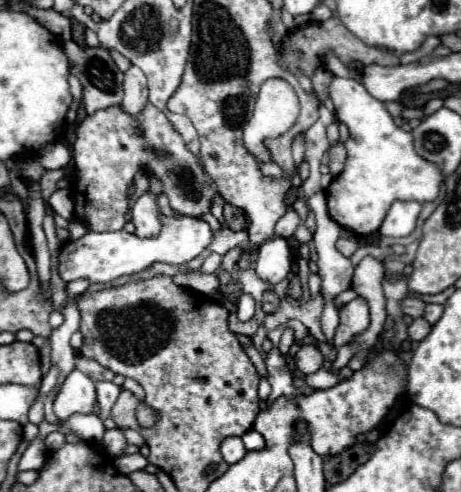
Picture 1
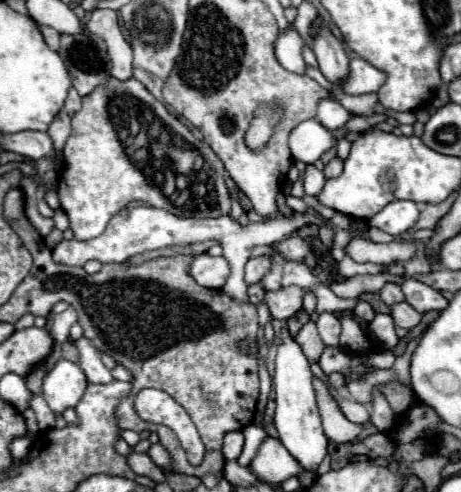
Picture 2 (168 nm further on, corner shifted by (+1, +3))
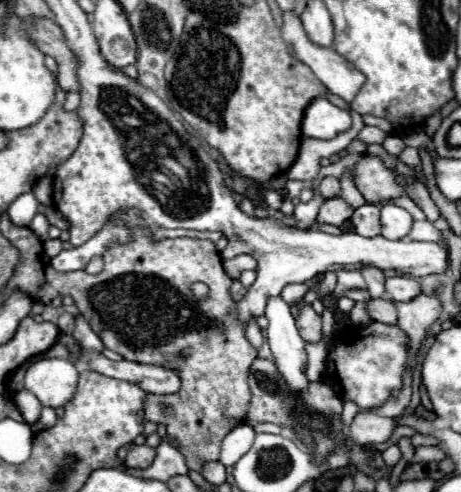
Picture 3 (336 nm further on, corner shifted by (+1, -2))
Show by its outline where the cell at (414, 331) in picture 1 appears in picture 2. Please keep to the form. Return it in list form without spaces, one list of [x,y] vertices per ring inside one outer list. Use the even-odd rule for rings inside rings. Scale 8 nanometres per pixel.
[[[396,303],[396,305],[392,305],[390,307],[390,315],[392,315],[394,323],[398,327],[406,329],[406,331],[414,329],[422,321],[422,315],[416,309],[412,309],[408,303]]]

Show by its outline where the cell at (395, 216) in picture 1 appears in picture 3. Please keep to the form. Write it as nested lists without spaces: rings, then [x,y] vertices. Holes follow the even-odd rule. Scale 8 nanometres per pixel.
[[[394,204],[382,206],[380,222],[382,222],[382,236],[388,240],[400,240],[412,228],[412,216],[404,208],[398,208]]]

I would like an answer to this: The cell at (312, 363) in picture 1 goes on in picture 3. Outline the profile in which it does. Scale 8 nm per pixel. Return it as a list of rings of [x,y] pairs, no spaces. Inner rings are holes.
[[[304,304],[304,306],[300,308],[298,318],[296,318],[296,324],[298,324],[300,336],[302,336],[306,342],[318,342],[318,340],[320,340],[320,332],[322,332],[320,314],[314,312],[312,304]]]

